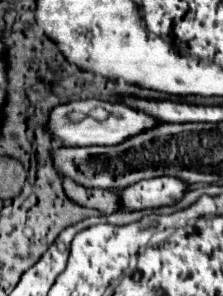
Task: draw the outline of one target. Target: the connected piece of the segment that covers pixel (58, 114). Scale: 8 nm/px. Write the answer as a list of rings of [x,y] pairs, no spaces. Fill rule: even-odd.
[[[92,98],[92,100],[76,100],[68,104],[58,104],[56,108],[50,110],[46,128],[52,138],[62,142],[62,146],[92,146],[92,144],[104,146],[104,144],[120,144],[128,136],[134,136],[136,132],[142,132],[144,128],[154,128],[156,124],[158,124],[156,118],[142,114],[138,110],[132,110],[126,104],[110,104],[104,100]],[[98,106],[106,110],[106,116],[100,120],[92,116],[92,110]]]

